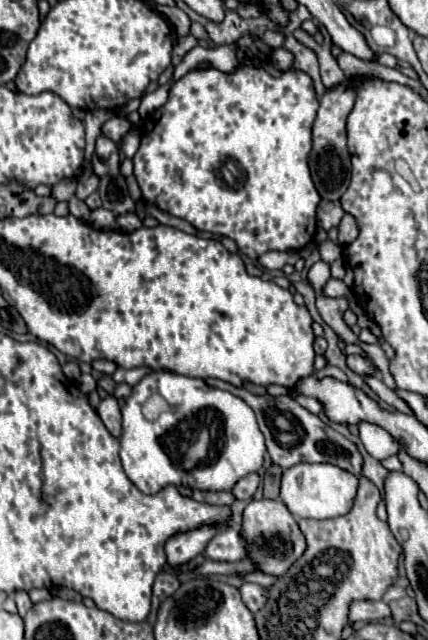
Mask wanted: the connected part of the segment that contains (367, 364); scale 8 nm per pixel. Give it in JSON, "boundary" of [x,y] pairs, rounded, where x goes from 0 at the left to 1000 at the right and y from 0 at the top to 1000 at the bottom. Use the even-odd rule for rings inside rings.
{"boundary":[[[813,555],[813,558],[808,558],[808,567],[813,567],[813,573],[818,573],[832,586],[841,586],[846,592],[850,592],[850,589],[874,589],[879,580],[883,580],[879,567],[874,567],[860,555]]]}

